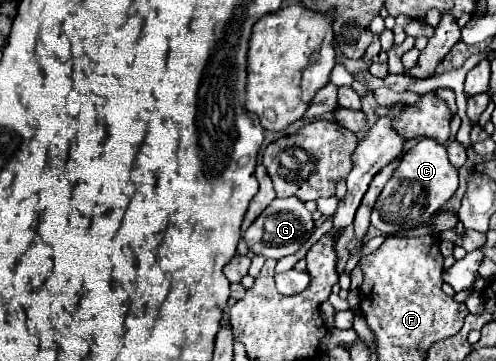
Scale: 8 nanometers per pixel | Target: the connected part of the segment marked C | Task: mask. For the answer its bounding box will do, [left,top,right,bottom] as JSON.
[372,140,458,234]

